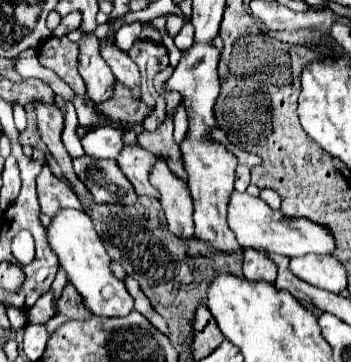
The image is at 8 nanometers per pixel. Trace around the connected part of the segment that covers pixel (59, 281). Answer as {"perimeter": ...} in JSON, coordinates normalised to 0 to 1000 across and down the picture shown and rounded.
{"perimeter":[[[168,735],[168,746],[165,746],[162,760],[148,782],[148,790],[145,790],[145,798],[154,809],[157,865],[162,862],[160,837],[162,837],[165,826],[171,823],[177,801],[179,801],[191,776],[194,776],[191,754],[179,746],[179,740],[174,740],[174,735]]]}

